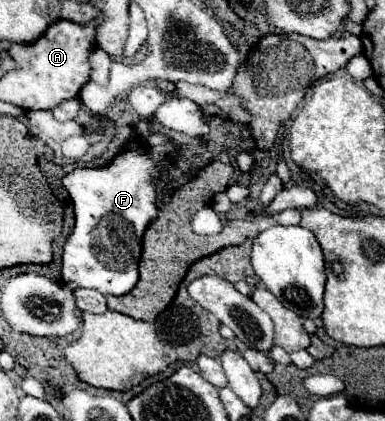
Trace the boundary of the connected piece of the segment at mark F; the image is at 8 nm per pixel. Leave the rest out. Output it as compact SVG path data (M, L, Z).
M145 121L137 123L137 133L143 137L149 149L145 149L139 143L129 143L129 147L121 155L117 155L111 161L111 165L101 169L75 169L73 173L63 177L63 185L73 199L73 211L75 211L75 229L67 237L63 245L63 253L61 253L61 277L69 289L89 287L89 289L97 289L103 295L125 295L139 281L137 265L141 255L141 237L145 227L157 215L155 181L163 169L161 157L165 155L165 149L167 149L167 139L161 135L149 135L147 129L149 125Z

